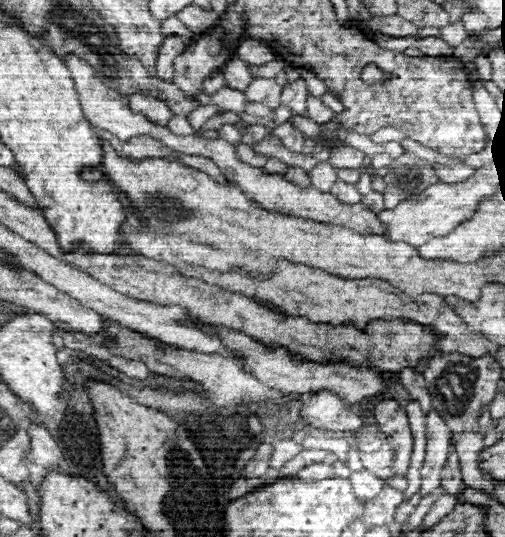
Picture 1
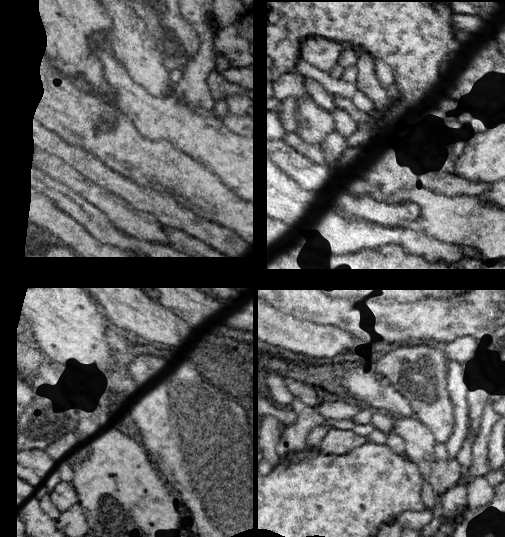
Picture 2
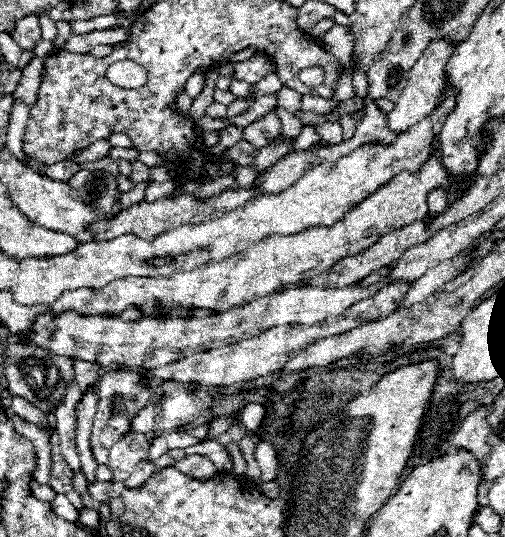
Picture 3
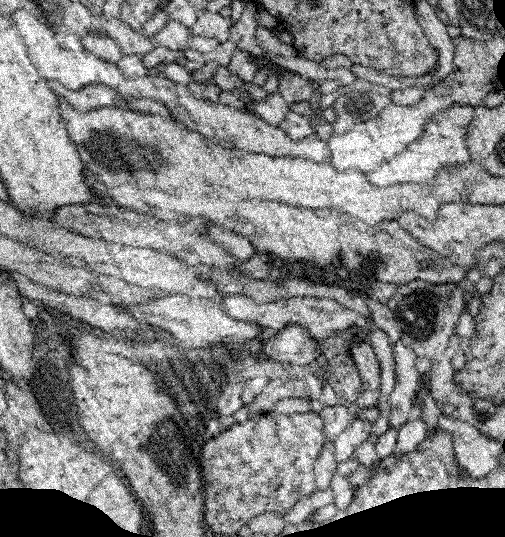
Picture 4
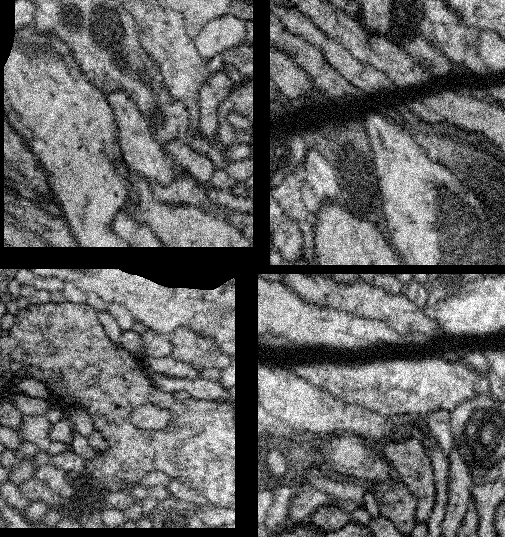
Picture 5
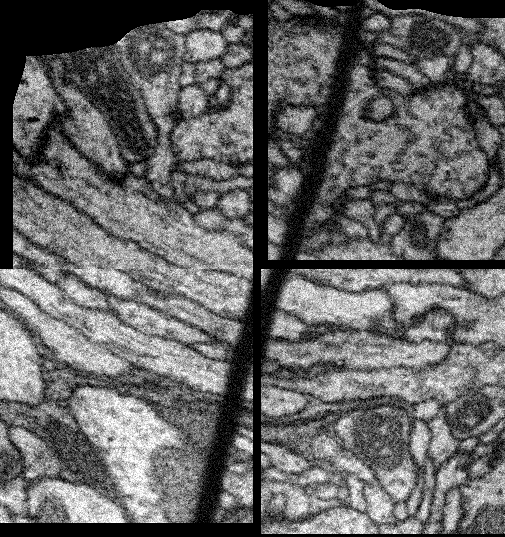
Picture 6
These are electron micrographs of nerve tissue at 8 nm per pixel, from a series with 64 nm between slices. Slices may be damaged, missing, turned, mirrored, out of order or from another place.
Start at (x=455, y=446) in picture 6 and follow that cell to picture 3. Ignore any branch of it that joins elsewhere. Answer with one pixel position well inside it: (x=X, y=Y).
(x=65, y=413)

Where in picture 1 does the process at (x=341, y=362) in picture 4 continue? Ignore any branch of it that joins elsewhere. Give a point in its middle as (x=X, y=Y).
(x=376, y=453)

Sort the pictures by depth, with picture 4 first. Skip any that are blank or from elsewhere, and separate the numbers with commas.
4, 1, 5, 3, 2, 6

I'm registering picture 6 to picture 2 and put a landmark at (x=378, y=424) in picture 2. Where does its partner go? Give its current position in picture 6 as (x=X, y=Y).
(x=342, y=488)

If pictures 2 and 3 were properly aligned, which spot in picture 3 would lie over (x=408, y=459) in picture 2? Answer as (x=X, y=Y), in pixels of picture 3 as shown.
(x=133, y=479)

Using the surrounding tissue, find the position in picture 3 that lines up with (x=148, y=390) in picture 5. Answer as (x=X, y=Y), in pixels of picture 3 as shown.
(x=131, y=48)

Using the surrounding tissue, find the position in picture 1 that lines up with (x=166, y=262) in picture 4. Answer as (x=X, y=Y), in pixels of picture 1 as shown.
(x=205, y=322)

